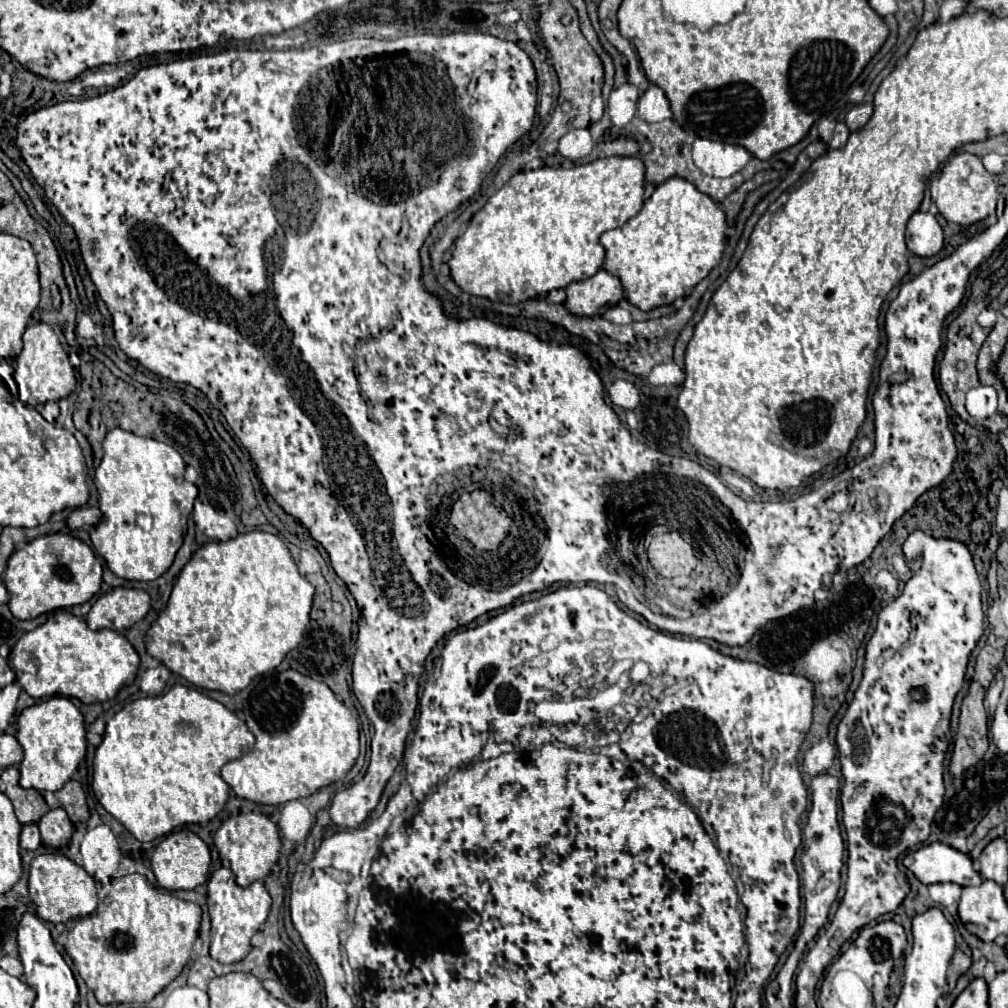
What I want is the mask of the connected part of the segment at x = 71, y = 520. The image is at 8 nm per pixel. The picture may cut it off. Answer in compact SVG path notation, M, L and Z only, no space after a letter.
M91 506L75 508L67 518L67 526L70 530L77 530L83 526L93 526L100 521L101 517L102 513L99 508Z

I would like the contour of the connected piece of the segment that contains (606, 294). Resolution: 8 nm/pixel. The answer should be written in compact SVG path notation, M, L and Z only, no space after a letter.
M601 268L595 276L571 282L567 288L565 308L577 316L595 316L601 306L609 302L609 306L617 306L623 298L623 284L621 280Z

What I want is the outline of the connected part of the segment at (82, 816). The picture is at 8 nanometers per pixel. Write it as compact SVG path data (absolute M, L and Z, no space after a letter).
M69 780L55 796L57 796L61 808L65 808L65 812L69 814L73 824L89 820L89 808L85 802L85 792L83 792L79 782Z

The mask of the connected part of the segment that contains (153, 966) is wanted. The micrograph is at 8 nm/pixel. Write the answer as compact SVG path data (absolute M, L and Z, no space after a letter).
M127 874L98 885L99 908L95 914L73 922L65 936L63 948L71 956L81 978L93 990L99 1004L113 1002L149 1002L153 1000L169 982L173 982L185 964L189 962L193 942L197 940L201 924L201 908L195 902L185 902L175 898L171 892L155 888L141 874Z

